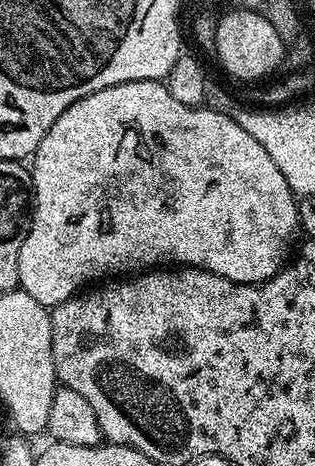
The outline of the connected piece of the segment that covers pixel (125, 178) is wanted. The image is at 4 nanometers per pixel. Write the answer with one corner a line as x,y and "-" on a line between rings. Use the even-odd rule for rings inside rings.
118,80
112,87
92,91
90,95
84,95
84,99
72,103
72,107
68,107
64,115
52,123
44,139
40,139
40,147
32,158
32,216
30,229
20,247
18,284
28,295
32,295
32,299
47,307
64,303
69,297
83,292
91,283
115,275
150,271
155,267
203,269
241,285
258,285
275,277
278,270
287,264
291,252
290,240
294,237
294,229
296,233
298,228
298,201
288,187
288,179
280,175
280,167
272,163
268,151
264,151
264,147
260,147
260,143
256,143
256,139
252,139
252,135
248,135
248,131
244,131
244,127
240,127
233,117
213,107
180,103
162,81
122,83

